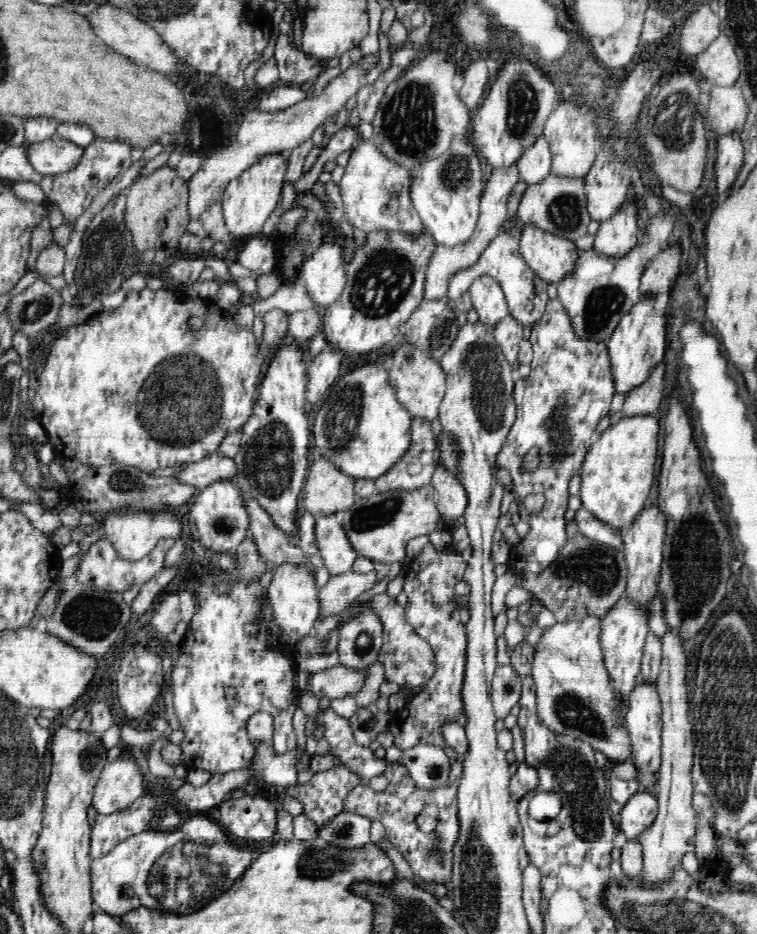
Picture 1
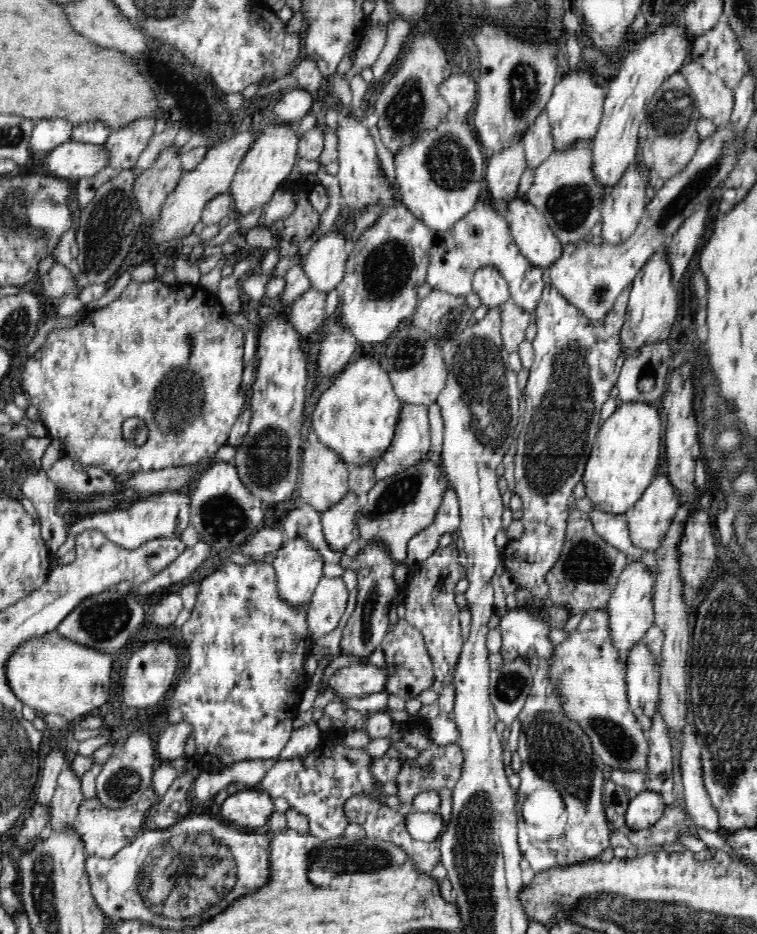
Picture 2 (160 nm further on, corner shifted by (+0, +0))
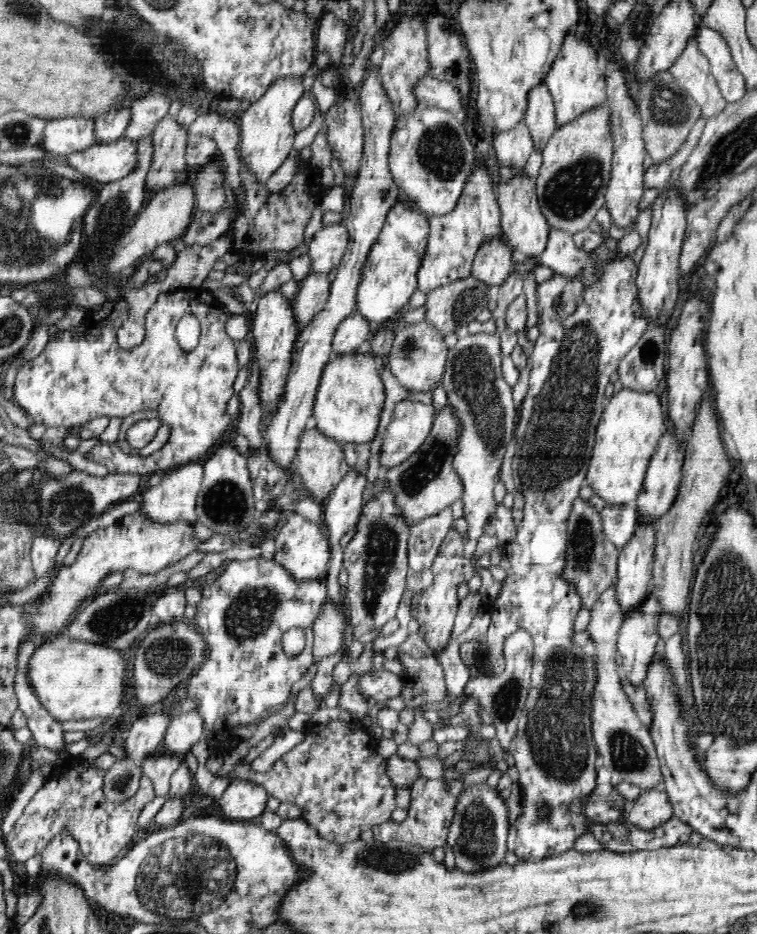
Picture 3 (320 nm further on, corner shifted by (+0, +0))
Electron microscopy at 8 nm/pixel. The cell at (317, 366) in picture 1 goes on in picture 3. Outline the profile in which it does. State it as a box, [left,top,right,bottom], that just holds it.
[333,312,370,356]

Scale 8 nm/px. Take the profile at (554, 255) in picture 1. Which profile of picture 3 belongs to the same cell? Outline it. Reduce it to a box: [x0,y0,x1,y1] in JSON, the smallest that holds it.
[496,166,551,257]

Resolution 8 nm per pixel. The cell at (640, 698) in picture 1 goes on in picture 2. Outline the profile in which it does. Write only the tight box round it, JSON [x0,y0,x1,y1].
[624,640,659,732]

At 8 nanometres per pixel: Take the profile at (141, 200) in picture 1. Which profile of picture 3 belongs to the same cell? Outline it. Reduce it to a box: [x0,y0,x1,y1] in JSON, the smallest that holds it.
[144,115,189,197]

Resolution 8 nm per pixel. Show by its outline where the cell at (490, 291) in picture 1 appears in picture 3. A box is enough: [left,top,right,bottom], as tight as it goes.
[471,240,512,287]

